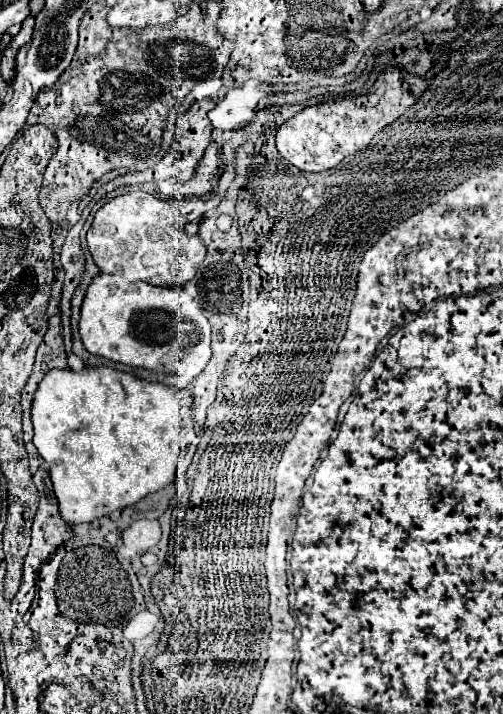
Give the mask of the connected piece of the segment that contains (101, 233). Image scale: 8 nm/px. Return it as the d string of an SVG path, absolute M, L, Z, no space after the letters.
M145 191L113 197L97 213L87 231L87 247L100 273L119 277L125 283L147 281L151 285L185 285L203 263L207 247L199 235L185 231L185 217L169 201Z

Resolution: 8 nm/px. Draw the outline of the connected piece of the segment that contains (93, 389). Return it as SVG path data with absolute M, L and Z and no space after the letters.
M107 365L85 367L83 371L71 371L69 367L47 371L37 385L31 405L35 427L33 443L39 449L39 455L51 463L49 475L63 519L69 525L87 523L101 515L121 511L169 485L175 479L181 457L181 427L189 415L191 403L193 397L189 391L179 391L167 383L147 381L135 373Z

